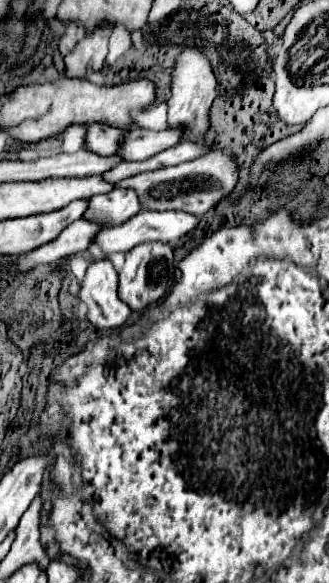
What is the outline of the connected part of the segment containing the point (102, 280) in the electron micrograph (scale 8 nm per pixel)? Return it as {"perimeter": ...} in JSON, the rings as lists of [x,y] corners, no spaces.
{"perimeter":[[[108,259],[86,269],[78,289],[80,303],[86,305],[86,319],[100,329],[122,327],[130,317],[130,307],[118,297],[118,273]]]}

